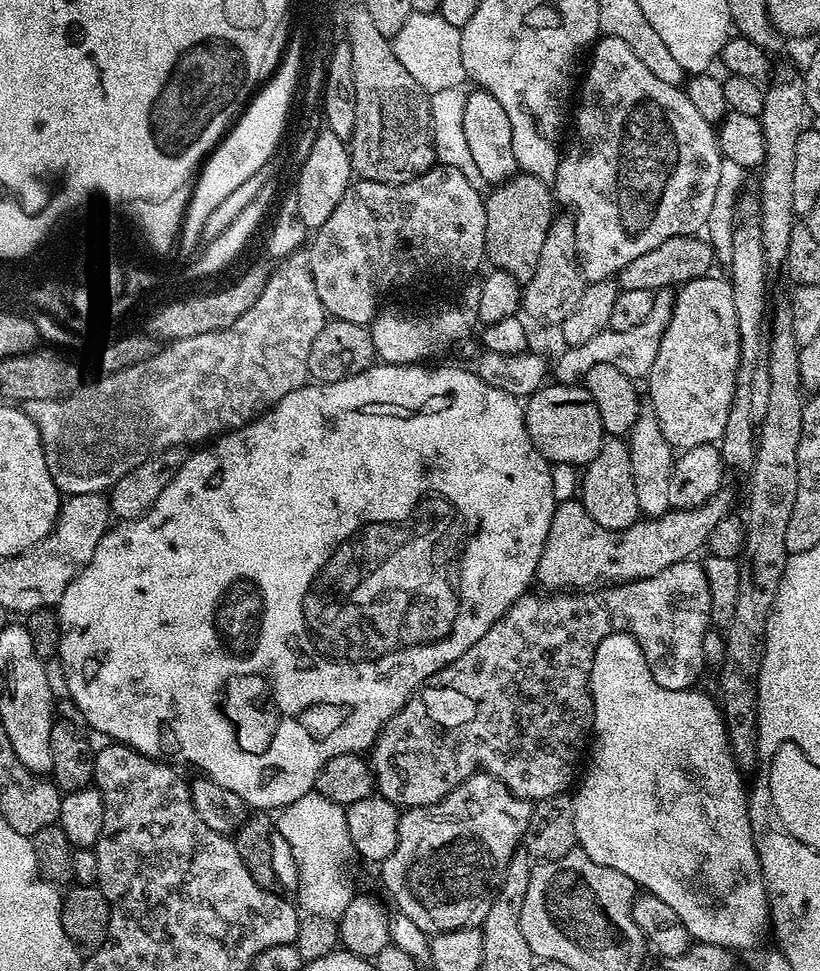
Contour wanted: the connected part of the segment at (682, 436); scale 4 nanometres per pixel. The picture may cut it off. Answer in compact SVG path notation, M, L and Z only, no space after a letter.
M701 278L689 280L679 289L676 300L671 305L672 317L669 319L669 325L666 326L665 333L654 348L654 355L652 356L653 366L649 370L646 377L646 384L648 384L648 396L652 399L650 411L656 416L657 422L660 424L660 430L665 439L668 440L671 447L676 450L683 450L686 448L693 448L694 446L702 446L703 444L711 444L719 441L720 436L726 430L726 418L730 414L730 406L732 400L736 396L738 381L736 376L741 375L740 370L740 335L738 334L738 318L736 317L736 310L734 308L734 294L731 293L731 286L728 282L720 280L710 280L711 278Z

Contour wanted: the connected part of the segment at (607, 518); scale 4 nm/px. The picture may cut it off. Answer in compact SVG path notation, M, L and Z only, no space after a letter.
M607 437L598 454L582 472L580 501L600 529L622 530L640 516L628 444L621 437Z

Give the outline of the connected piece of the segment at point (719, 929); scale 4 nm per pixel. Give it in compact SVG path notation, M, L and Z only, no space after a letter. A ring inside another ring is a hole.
M615 630L597 642L596 653L590 663L590 691L592 694L592 718L594 725L594 747L590 752L592 765L588 773L579 781L576 792L576 804L572 808L576 823L576 839L579 847L596 864L604 868L613 868L626 874L645 893L657 896L686 926L689 937L702 944L717 944L729 950L736 948L752 948L760 940L760 935L770 928L770 905L768 902L768 888L764 885L764 875L760 869L760 859L756 853L756 838L752 834L750 818L748 817L748 798L746 784L743 784L742 773L736 768L735 758L729 748L727 730L724 717L717 701L703 696L697 690L666 690L654 682L650 674L650 666L638 646L638 642L628 632Z

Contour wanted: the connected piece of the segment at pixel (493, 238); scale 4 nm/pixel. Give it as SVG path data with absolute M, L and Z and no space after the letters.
M517 174L491 189L484 196L486 210L486 238L484 254L493 269L505 272L515 280L527 282L538 270L538 258L542 254L542 242L548 237L554 218L554 192L545 181L527 174Z

